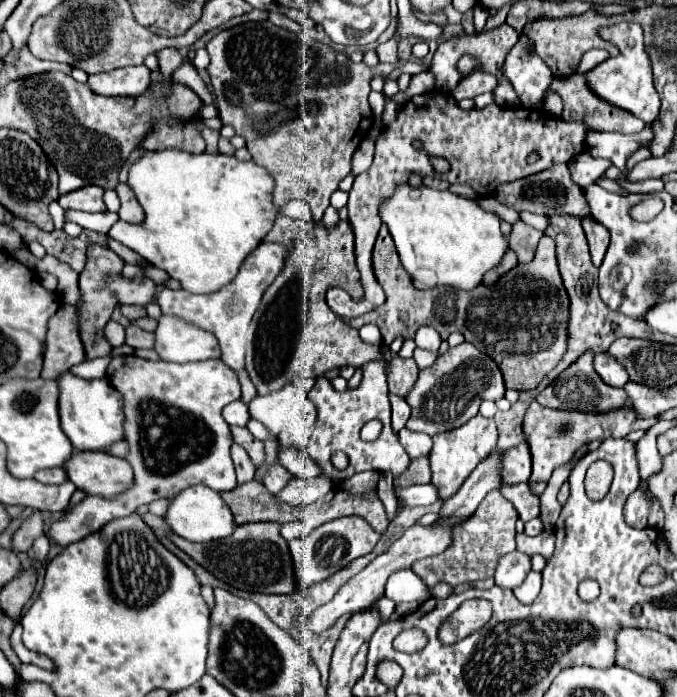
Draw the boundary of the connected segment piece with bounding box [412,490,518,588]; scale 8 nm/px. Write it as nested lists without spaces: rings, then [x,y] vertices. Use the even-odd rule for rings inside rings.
[[[492,490],[480,502],[480,506],[472,518],[453,526],[452,546],[446,552],[442,552],[440,556],[418,560],[416,564],[412,564],[412,572],[416,572],[424,580],[424,584],[430,588],[436,586],[438,582],[446,582],[450,586],[460,586],[460,584],[468,584],[474,580],[492,578],[498,558],[516,550],[516,542],[514,542],[516,520],[518,520],[518,512],[512,506],[512,502],[508,502],[500,494],[500,490]]]

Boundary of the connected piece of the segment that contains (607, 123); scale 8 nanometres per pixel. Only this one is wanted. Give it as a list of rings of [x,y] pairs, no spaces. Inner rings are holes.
[[[572,74],[572,76],[566,76],[566,78],[554,78],[552,84],[550,84],[552,90],[558,90],[558,94],[562,96],[564,100],[564,110],[562,110],[562,120],[584,120],[588,124],[588,130],[594,130],[594,132],[620,132],[620,134],[634,134],[634,132],[640,132],[646,124],[632,116],[630,112],[626,110],[620,110],[604,100],[600,100],[598,96],[594,96],[584,78],[580,74]]]

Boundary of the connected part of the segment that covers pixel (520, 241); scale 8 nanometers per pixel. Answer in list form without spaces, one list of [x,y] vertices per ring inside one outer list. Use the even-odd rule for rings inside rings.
[[[516,222],[512,224],[512,232],[508,236],[508,244],[510,248],[516,252],[518,262],[530,262],[534,258],[538,240],[542,238],[542,232],[524,224],[524,222]]]

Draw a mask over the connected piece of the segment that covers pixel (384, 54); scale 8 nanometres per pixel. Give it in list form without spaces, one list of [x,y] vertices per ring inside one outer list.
[[[388,40],[388,42],[384,42],[384,44],[378,44],[378,46],[376,46],[378,60],[380,60],[380,62],[395,63],[398,60],[397,46],[398,44],[394,44],[392,40]]]

